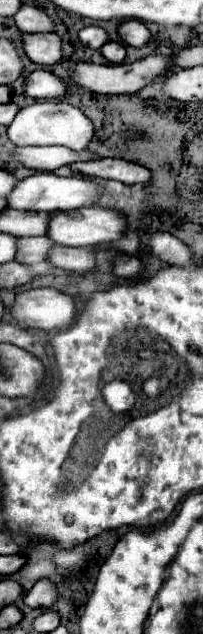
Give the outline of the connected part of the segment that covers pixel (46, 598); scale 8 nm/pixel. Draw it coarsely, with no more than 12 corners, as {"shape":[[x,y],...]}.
{"shape":[[39,580],[25,596],[29,608],[49,608],[59,598],[49,580]]}

